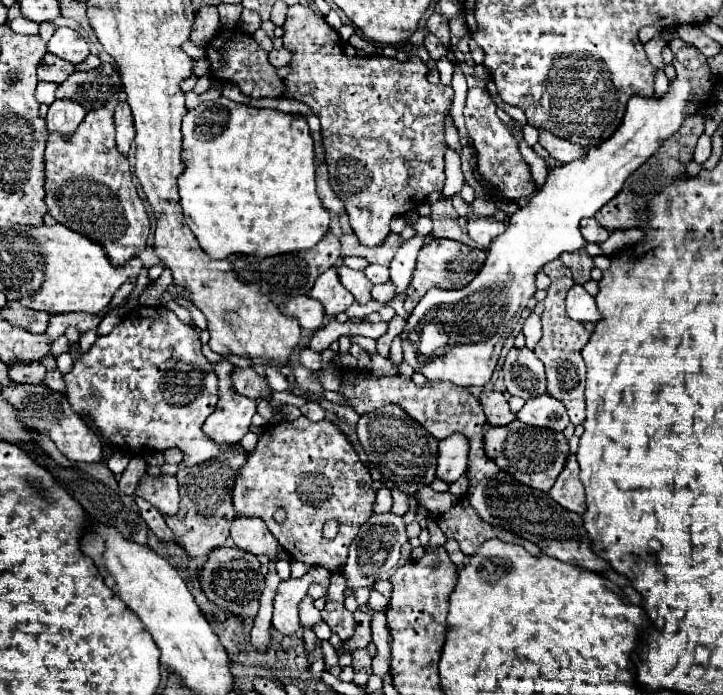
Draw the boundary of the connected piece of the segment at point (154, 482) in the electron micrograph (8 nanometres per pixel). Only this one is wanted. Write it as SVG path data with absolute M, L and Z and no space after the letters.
M162 475L158 479L152 477L144 477L138 485L138 495L146 501L150 501L154 507L158 507L158 511L168 517L178 513L178 481L174 475Z

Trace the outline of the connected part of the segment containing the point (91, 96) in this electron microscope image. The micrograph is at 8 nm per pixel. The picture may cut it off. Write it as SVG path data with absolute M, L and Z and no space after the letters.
M102 63L98 69L94 71L74 71L56 91L56 97L58 99L74 99L74 101L80 101L86 109L96 109L96 107L102 107L104 103L108 103L110 99L116 97L116 93L122 89L122 77L118 73L118 69L114 69L112 65L108 63Z

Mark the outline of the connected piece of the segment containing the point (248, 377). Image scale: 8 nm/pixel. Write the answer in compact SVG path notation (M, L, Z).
M234 367L230 379L234 383L234 389L238 393L250 397L250 399L256 399L258 395L270 397L270 393L272 393L270 387L268 387L268 383L264 381L264 377L260 377L252 367L246 367L246 369Z

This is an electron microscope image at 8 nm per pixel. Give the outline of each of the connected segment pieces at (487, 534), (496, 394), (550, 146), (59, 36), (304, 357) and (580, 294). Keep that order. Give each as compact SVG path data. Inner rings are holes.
M460 497L460 501L448 511L436 517L438 527L446 533L446 537L454 537L460 543L460 549L466 555L474 555L484 541L496 537L508 543L518 543L522 547L526 547L532 555L540 555L542 551L538 549L538 545L502 529L502 527L494 527L486 521L482 521L476 513L476 509L470 505L470 501L466 501L466 497Z
M482 391L480 403L482 403L486 419L488 419L488 423L492 427L496 427L496 425L508 425L510 421L516 419L516 415L510 409L504 393L500 393L500 391Z
M540 129L540 141L538 143L550 153L550 157L554 157L560 163L570 163L574 159L580 159L586 153L582 147L578 147L566 139L560 139L546 129Z
M58 27L52 39L48 41L48 51L76 65L88 57L90 47L88 47L88 41L78 31L70 27Z
M306 347L306 349L300 351L300 363L302 363L304 367L312 369L312 371L318 371L318 369L320 369L320 353L316 353L316 351L312 351L310 347Z
M574 285L568 291L568 295L566 295L566 313L568 313L570 319L582 321L582 323L596 323L600 319L594 297L582 285Z

